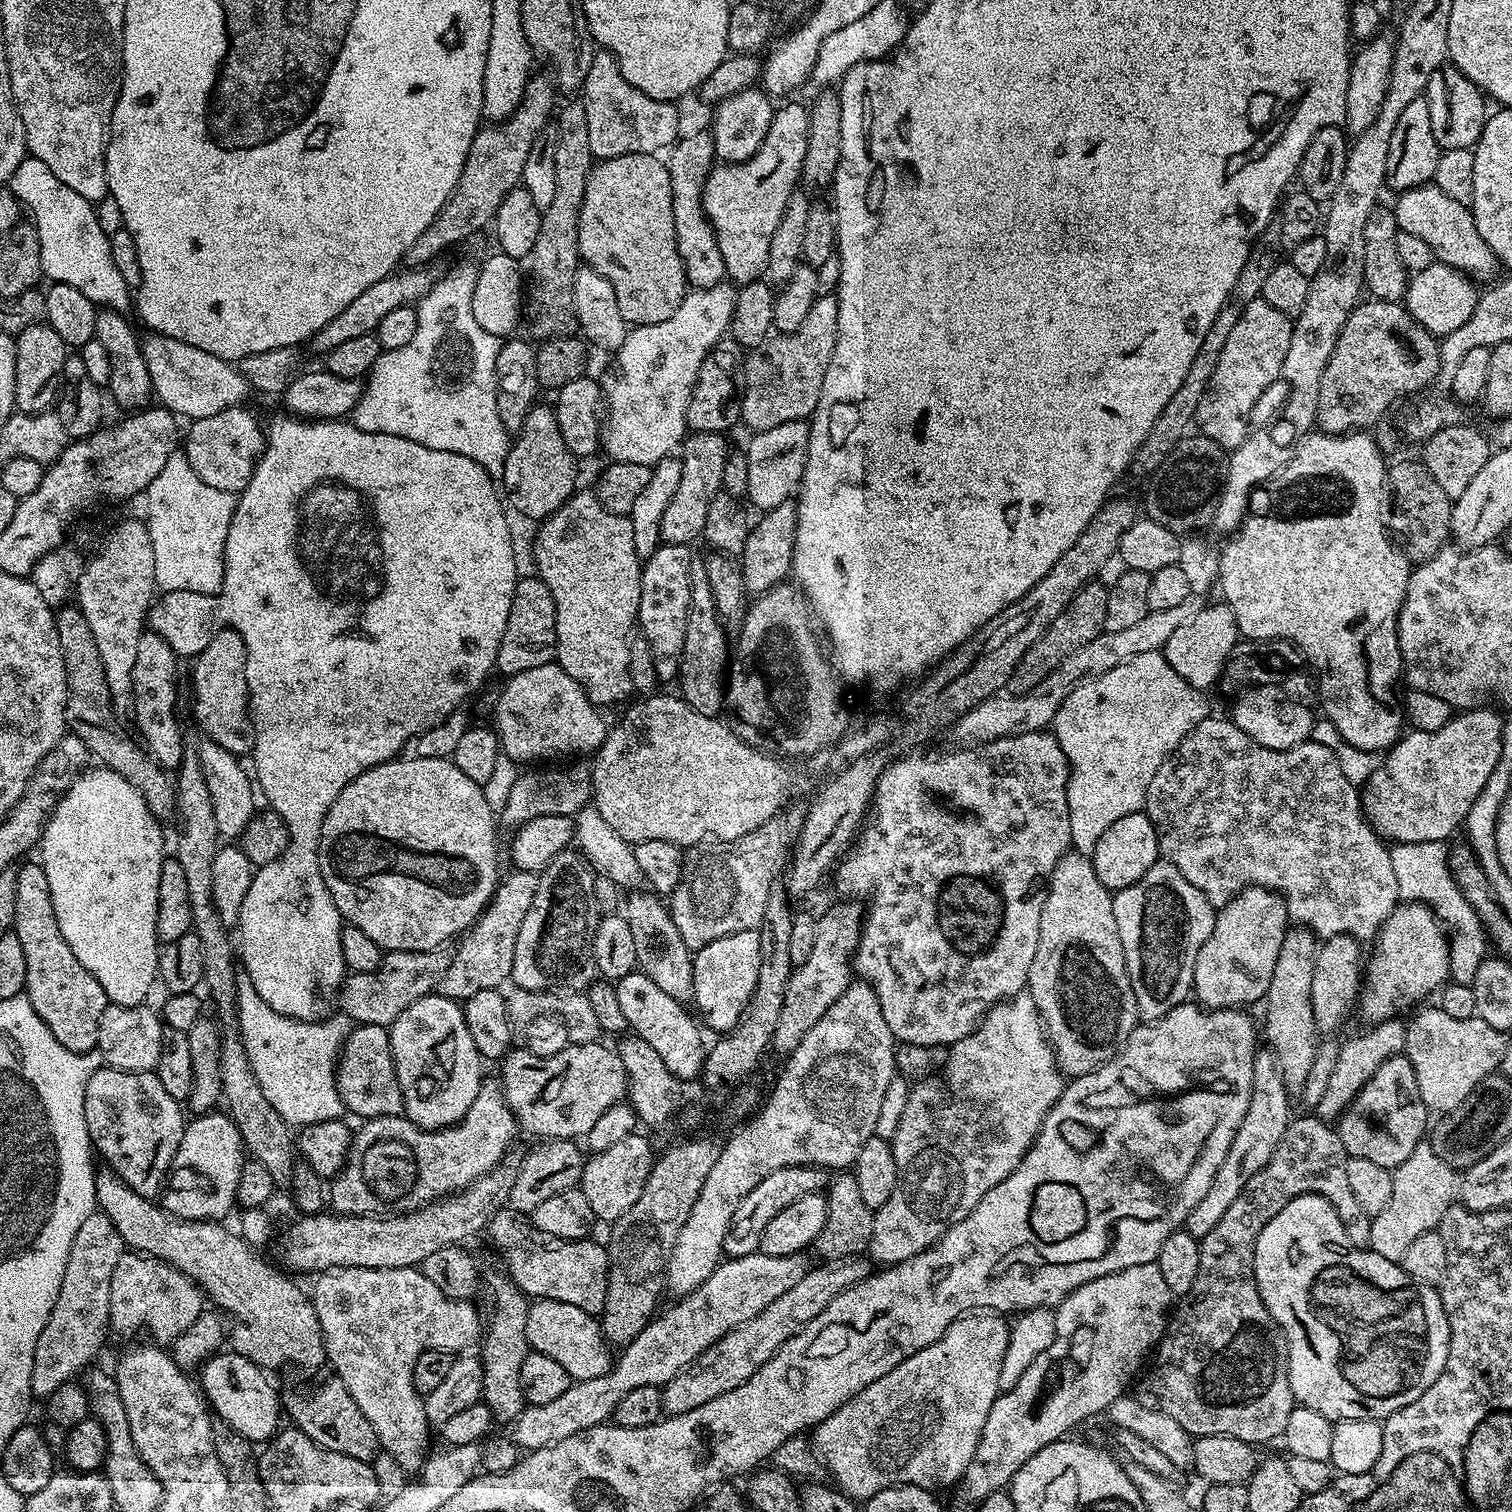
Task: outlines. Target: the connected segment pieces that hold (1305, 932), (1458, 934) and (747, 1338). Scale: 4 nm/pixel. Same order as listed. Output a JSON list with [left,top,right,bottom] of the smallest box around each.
[[1262,926,1318,1094],[1389,842,1488,984],[663,1255,870,1416]]

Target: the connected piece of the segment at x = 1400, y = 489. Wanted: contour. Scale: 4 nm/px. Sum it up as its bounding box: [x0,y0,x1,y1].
[1388,459,1454,565]

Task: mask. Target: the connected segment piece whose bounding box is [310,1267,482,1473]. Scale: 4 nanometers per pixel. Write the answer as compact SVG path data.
M419 1267L415 1268L331 1268L328 1272L319 1273L315 1277L316 1280L316 1289L311 1289L310 1299L312 1301L312 1305L314 1306L314 1310L318 1314L318 1322L320 1323L320 1329L322 1330L322 1334L324 1335L324 1348L328 1352L327 1361L330 1364L333 1364L336 1367L336 1372L334 1372L335 1379L340 1380L346 1386L346 1390L350 1394L350 1398L354 1398L354 1402L358 1402L358 1410L362 1410L362 1414L366 1414L366 1418L370 1418L370 1424L374 1426L374 1430L376 1431L376 1436L380 1439L381 1449L386 1453L389 1452L390 1455L393 1456L394 1459L397 1460L398 1463L401 1464L402 1467L405 1468L408 1472L416 1472L419 1473L422 1468L422 1460L420 1464L420 1448L424 1448L428 1444L428 1431L430 1431L430 1425L428 1423L428 1415L426 1414L426 1410L424 1409L424 1401L425 1397L421 1396L419 1390L416 1389L416 1363L418 1362L418 1358L422 1355L426 1350L442 1350L443 1352L451 1352L453 1354L459 1353L461 1350L459 1348L464 1348L468 1344L468 1339L471 1338L472 1332L479 1333L482 1328L482 1312L480 1316L480 1312L475 1308L475 1303L472 1300L451 1300L450 1298L446 1298L446 1294L442 1294L442 1290L438 1290L438 1286L434 1286L434 1282L430 1282L430 1278L426 1278L423 1274L423 1271Z

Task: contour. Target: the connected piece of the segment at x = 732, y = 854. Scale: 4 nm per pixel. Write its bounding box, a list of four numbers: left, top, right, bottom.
[670,820,790,950]

